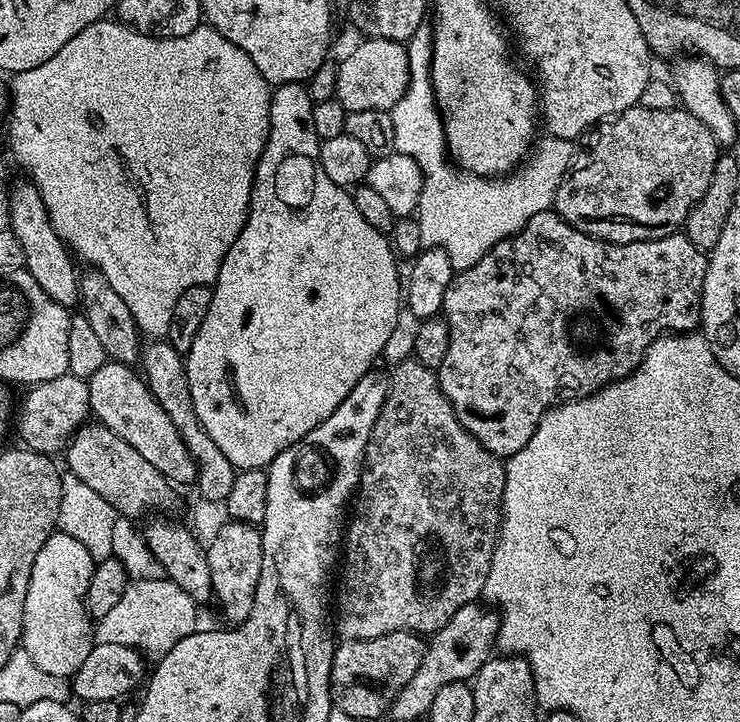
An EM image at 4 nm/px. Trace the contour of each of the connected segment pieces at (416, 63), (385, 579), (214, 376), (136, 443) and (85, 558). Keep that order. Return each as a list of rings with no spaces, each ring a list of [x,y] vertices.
[[[425,22],[407,40],[410,82],[406,86],[406,94],[398,98],[398,102],[390,111],[394,122],[395,151],[414,158],[414,162],[418,162],[418,170],[422,172],[422,198],[418,198],[418,206],[414,213],[418,230],[422,230],[422,242],[429,248],[441,248],[445,251],[452,267],[459,270],[477,264],[495,244],[520,232],[522,226],[526,226],[526,222],[534,218],[534,214],[549,211],[553,207],[560,183],[574,167],[572,159],[576,156],[577,145],[570,140],[545,135],[544,140],[535,141],[530,155],[519,167],[499,178],[473,176],[472,173],[457,167],[448,155],[448,145],[444,142],[444,117],[436,107],[436,95],[432,89],[432,30],[433,25]]]
[[[409,358],[395,365],[391,369],[390,379],[388,381],[388,393],[386,394],[386,402],[382,402],[382,410],[378,414],[378,418],[374,422],[374,430],[370,430],[370,438],[368,445],[364,451],[364,469],[360,471],[360,482],[358,485],[358,495],[354,500],[354,508],[356,504],[356,513],[351,513],[350,519],[346,524],[346,535],[342,541],[342,567],[340,572],[340,597],[335,597],[334,604],[340,607],[340,632],[344,640],[365,640],[366,638],[378,638],[382,634],[390,634],[391,632],[414,632],[417,634],[435,634],[438,630],[442,630],[442,626],[446,626],[450,622],[450,618],[454,618],[454,614],[458,614],[458,610],[462,610],[462,606],[477,603],[484,595],[484,587],[486,586],[486,574],[490,574],[490,562],[492,555],[496,549],[496,537],[500,535],[500,503],[502,502],[502,494],[504,493],[504,466],[505,461],[499,456],[495,456],[490,450],[486,450],[486,446],[482,446],[482,442],[478,442],[478,438],[474,438],[474,434],[470,434],[456,420],[454,414],[454,406],[450,406],[450,402],[446,398],[446,394],[442,394],[440,389],[440,377],[435,371],[426,366],[422,366],[422,362],[418,362],[414,358]]]
[[[303,83],[281,84],[272,88],[270,102],[270,126],[268,127],[268,141],[262,150],[260,160],[256,163],[256,177],[252,183],[252,197],[248,207],[248,217],[242,226],[242,234],[234,238],[234,246],[226,254],[222,266],[218,270],[216,283],[211,285],[212,297],[210,310],[206,310],[206,319],[194,337],[194,346],[186,354],[188,381],[190,382],[190,398],[194,398],[194,410],[198,419],[206,428],[206,434],[214,438],[214,443],[226,454],[234,468],[262,468],[282,454],[294,442],[298,442],[314,426],[326,422],[334,410],[338,410],[340,403],[354,390],[358,378],[362,374],[373,371],[375,360],[381,359],[381,352],[390,334],[395,329],[399,314],[402,311],[402,272],[396,269],[398,257],[390,243],[389,237],[383,232],[374,230],[366,218],[354,206],[352,193],[347,188],[339,188],[330,178],[326,178],[326,170],[320,165],[320,141],[315,138],[304,140],[304,128],[314,122],[312,96]]]
[[[109,362],[96,371],[88,382],[90,390],[91,415],[99,423],[105,424],[122,442],[130,442],[154,470],[158,470],[173,485],[196,483],[196,462],[179,436],[178,430],[170,422],[166,410],[158,406],[154,394],[150,394],[144,377],[135,367]]]
[[[59,530],[46,538],[46,546],[42,546],[38,558],[34,558],[34,570],[26,590],[22,652],[34,662],[34,666],[38,666],[38,670],[46,670],[50,678],[75,676],[92,649],[94,621],[88,615],[84,599],[93,567],[94,561],[85,546]]]

